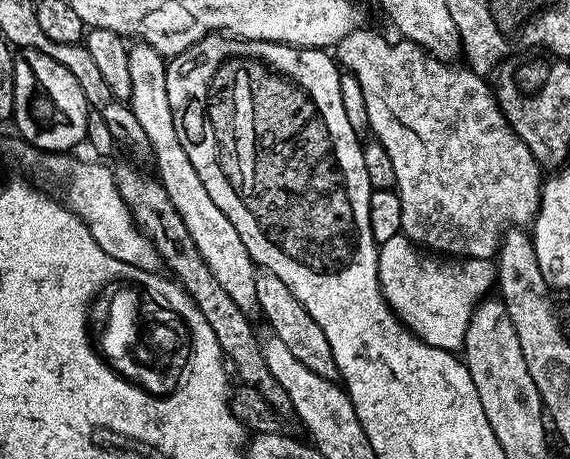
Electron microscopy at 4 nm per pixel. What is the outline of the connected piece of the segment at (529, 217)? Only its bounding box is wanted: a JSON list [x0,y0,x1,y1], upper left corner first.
[334,30,542,259]

